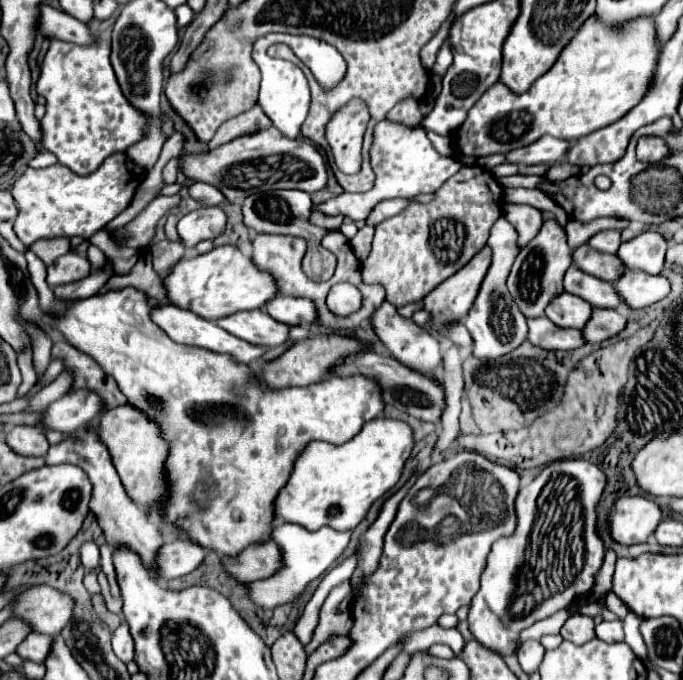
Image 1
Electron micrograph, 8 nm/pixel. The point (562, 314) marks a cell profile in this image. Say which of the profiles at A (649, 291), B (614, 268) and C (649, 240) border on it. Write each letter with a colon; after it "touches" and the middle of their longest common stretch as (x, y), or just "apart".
A: apart
B: apart
C: apart

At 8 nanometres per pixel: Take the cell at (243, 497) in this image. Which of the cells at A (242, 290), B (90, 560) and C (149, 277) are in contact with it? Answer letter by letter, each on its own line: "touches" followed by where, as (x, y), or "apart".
A: apart
B: apart
C: touches (129, 286)

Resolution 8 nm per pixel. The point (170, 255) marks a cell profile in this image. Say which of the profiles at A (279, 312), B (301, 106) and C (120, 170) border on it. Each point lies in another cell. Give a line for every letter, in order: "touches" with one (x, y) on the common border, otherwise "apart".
A: apart
B: apart
C: apart

